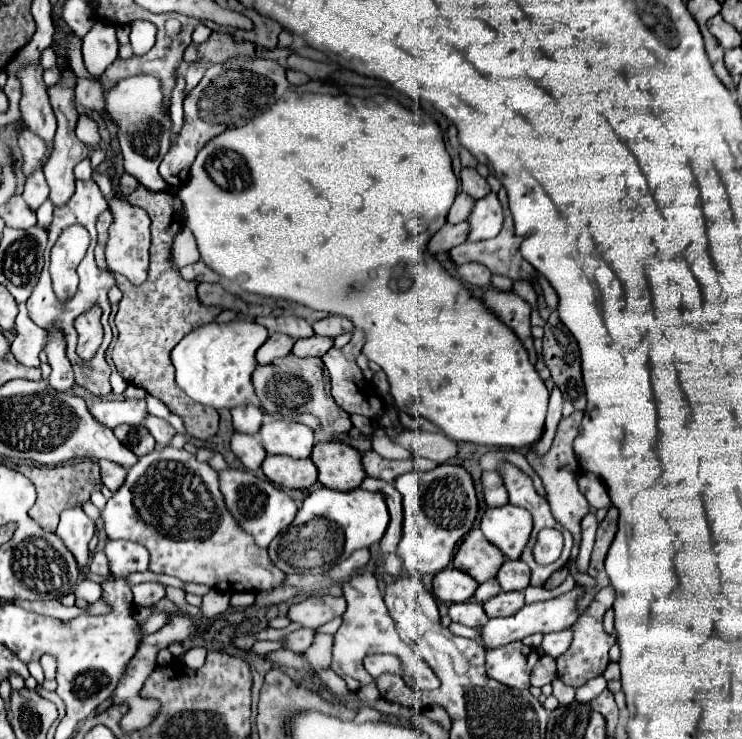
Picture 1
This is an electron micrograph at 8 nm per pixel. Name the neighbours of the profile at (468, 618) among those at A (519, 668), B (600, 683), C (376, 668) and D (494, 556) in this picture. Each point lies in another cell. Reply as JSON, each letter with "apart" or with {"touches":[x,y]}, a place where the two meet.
{"A":"apart","B":"apart","C":"apart","D":"apart"}

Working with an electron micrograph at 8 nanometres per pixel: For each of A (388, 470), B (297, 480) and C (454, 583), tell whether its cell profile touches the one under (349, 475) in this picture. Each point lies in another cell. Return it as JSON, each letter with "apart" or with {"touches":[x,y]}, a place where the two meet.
{"A":{"touches":[363,465]},"B":{"touches":[315,466]},"C":"apart"}

